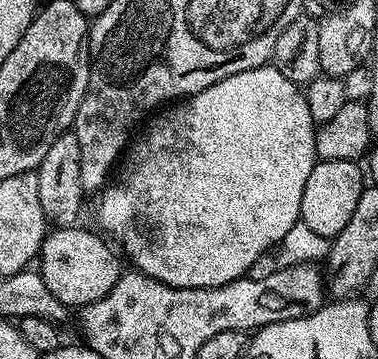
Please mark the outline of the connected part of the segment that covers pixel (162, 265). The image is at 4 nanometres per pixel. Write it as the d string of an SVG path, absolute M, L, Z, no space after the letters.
M272 64L257 66L167 105L145 126L146 131L129 143L112 181L101 191L101 229L120 250L122 245L121 253L134 261L133 269L169 286L212 288L247 277L258 257L271 253L288 228L301 219L304 186L318 158L316 123L305 93Z

